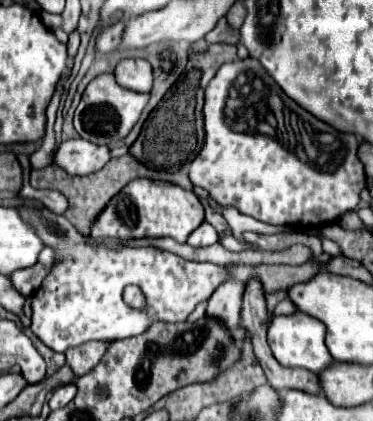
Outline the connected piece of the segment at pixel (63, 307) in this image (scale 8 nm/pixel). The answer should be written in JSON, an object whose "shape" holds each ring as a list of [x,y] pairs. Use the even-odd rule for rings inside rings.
{"shape":[[[20,208],[20,214],[32,222],[32,226],[38,228],[38,234],[44,238],[46,246],[52,246],[58,254],[58,262],[52,268],[52,272],[44,278],[42,286],[32,294],[32,332],[54,352],[66,352],[68,348],[80,346],[90,340],[122,340],[136,334],[142,334],[150,322],[164,320],[164,322],[184,322],[190,312],[196,308],[198,302],[208,300],[216,286],[228,278],[228,272],[224,266],[208,264],[208,262],[190,262],[176,254],[158,250],[158,248],[122,248],[122,250],[108,250],[108,248],[90,248],[84,244],[84,238],[76,228],[58,214],[44,210],[32,210],[32,208]],[[128,284],[136,284],[142,288],[148,306],[144,312],[132,310],[122,300],[122,290]]]}

